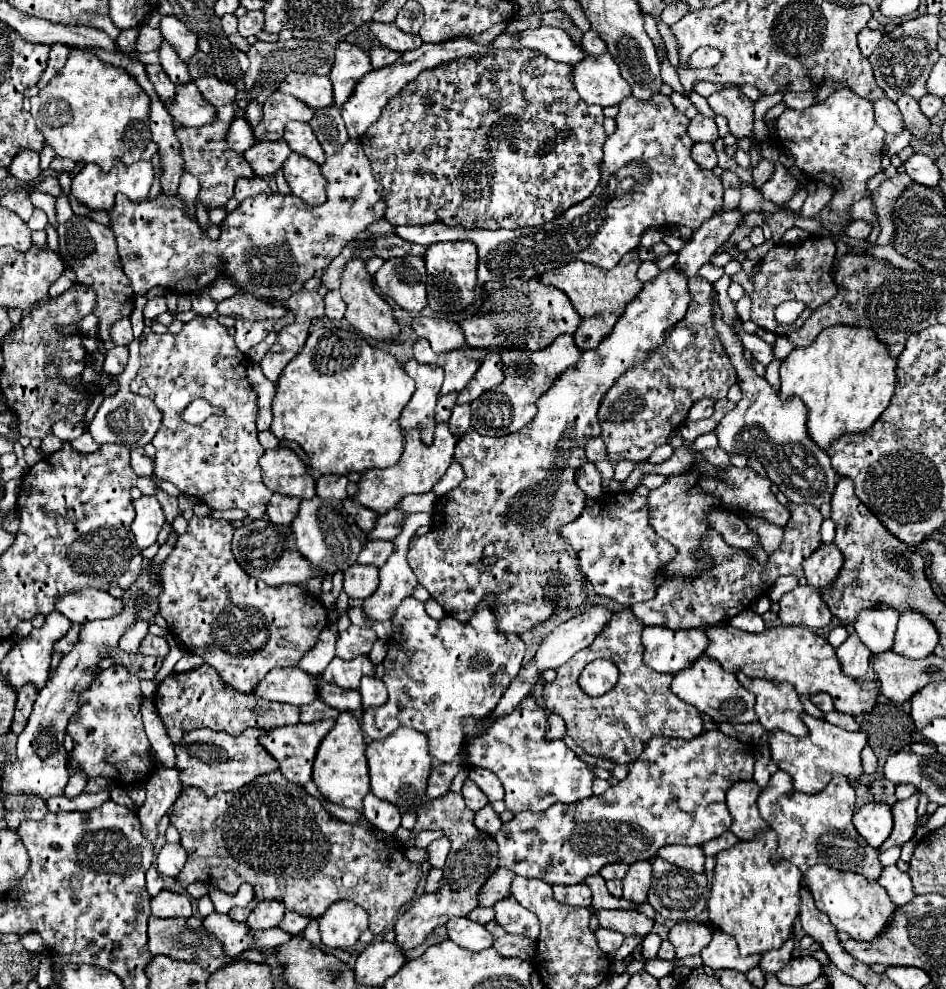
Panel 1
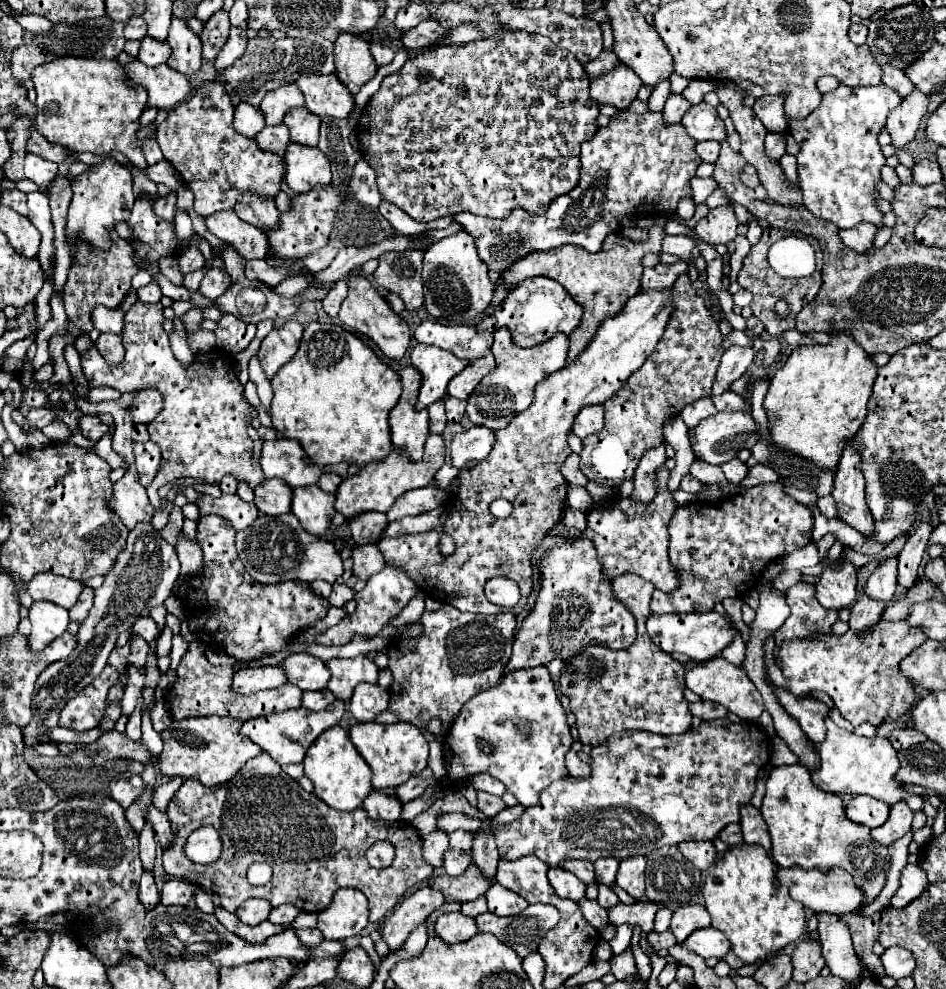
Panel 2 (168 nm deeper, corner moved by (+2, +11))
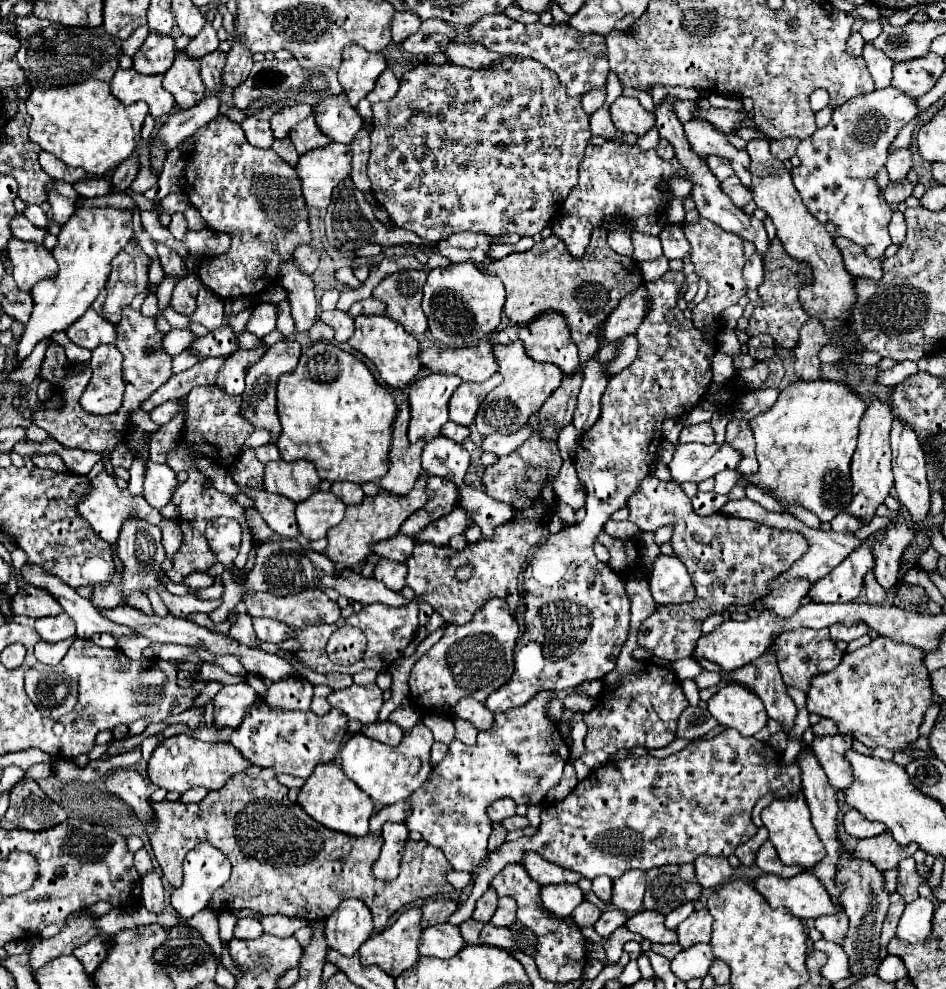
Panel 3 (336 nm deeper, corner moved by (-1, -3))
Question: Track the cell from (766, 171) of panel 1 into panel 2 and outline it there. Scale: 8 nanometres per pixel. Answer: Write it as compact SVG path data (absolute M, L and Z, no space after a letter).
M767 134L765 154L767 158L773 158L773 162L779 162L781 156L785 154L785 138L781 134Z

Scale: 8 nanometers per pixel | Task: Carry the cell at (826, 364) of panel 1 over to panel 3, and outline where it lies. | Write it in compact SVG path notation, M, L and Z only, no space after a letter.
M796 380L780 392L778 402L768 412L750 420L756 440L758 472L750 476L738 470L718 472L714 492L726 496L740 478L746 478L748 484L770 492L784 512L790 506L802 506L814 512L820 522L830 522L834 516L846 512L848 500L852 500L850 460L864 408L866 402L842 382Z

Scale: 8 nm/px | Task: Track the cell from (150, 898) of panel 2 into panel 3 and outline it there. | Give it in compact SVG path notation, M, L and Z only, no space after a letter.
M96 936L92 942L76 948L76 952L72 952L84 964L84 970L86 972L92 972L94 968L98 968L98 962L106 958L104 956L106 954L106 944L108 944L106 940L108 938L104 938L104 936Z

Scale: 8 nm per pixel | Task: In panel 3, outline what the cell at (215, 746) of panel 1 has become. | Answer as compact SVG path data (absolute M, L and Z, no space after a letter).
M176 734L154 748L152 758L148 760L146 776L158 788L166 788L166 790L184 794L196 786L202 786L206 790L218 790L226 784L226 780L232 774L238 774L238 772L246 770L248 766L250 766L250 762L244 760L244 756L238 752L238 748L234 748L230 742L228 744L208 744L190 734Z

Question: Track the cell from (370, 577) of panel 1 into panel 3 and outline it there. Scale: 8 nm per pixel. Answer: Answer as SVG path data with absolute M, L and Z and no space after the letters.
M380 560L374 570L374 578L384 582L392 590L402 590L404 580L408 574L408 566L404 562L392 562L392 560Z

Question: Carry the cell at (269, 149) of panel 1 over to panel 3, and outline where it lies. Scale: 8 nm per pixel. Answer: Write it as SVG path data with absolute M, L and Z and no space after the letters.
M282 138L282 140L274 140L274 144L272 144L272 150L282 158L282 160L286 160L290 166L296 166L298 164L298 152L296 152L296 148L294 148L294 144L290 142L290 138Z

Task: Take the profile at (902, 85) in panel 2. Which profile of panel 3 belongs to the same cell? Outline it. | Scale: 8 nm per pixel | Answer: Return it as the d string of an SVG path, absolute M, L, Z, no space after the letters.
M864 42L862 58L868 64L868 70L874 78L874 82L876 82L876 88L888 88L892 84L892 66L894 66L894 62L884 52L874 48L872 42Z

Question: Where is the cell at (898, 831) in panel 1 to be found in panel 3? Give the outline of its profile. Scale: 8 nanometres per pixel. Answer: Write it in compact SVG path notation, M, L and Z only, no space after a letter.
M884 832L874 838L858 840L858 844L854 848L854 856L858 860L872 862L876 868L880 868L880 872L884 872L884 870L896 868L900 860L910 858L916 850L918 850L916 844L900 846L900 844L896 844L896 840L892 840L892 836L888 832Z

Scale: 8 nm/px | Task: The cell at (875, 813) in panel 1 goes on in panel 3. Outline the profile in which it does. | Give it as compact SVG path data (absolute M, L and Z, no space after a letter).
M850 808L844 814L844 828L854 838L872 838L872 836L878 836L884 832L884 824L864 820L864 816L860 816L860 812L856 812L854 808Z

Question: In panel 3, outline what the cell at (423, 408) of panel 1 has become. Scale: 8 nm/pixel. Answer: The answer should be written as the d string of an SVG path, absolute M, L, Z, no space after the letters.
M404 402L392 426L394 432L392 432L392 446L390 446L390 470L380 480L380 488L394 496L406 496L414 488L414 482L422 472L420 456L426 442L424 440L418 440L414 444L408 442L406 436L408 422L410 422L410 410L408 410L408 402Z

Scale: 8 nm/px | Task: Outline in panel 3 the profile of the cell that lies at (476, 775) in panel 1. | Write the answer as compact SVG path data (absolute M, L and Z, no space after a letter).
M502 798L502 800L496 800L492 804L492 808L488 808L488 816L492 822L500 822L504 818L510 818L516 814L516 804L510 800L510 798Z

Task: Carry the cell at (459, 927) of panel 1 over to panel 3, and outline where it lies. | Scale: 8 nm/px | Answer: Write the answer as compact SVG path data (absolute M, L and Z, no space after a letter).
M448 922L424 928L420 936L420 956L436 956L436 958L452 958L466 946L464 938L460 936L458 926Z

